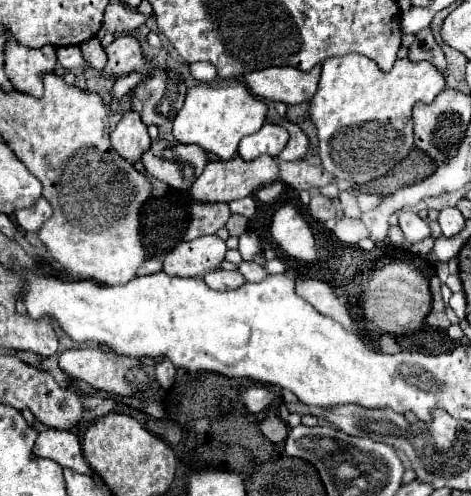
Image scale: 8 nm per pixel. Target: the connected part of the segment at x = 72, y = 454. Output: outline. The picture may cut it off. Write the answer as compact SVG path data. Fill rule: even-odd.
M42 431L38 433L38 439L32 447L32 453L36 457L48 457L56 461L62 467L74 469L84 475L94 475L92 467L86 463L82 447L80 447L80 437L72 431Z

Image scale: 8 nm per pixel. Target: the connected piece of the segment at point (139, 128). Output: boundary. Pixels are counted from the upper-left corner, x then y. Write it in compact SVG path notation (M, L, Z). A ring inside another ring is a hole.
M130 111L122 115L116 129L110 133L110 141L114 151L130 165L136 165L152 145L146 125L136 113Z

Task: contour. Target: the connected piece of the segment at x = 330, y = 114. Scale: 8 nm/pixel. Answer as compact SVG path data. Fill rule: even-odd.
M342 55L330 57L322 63L322 75L318 91L310 99L310 119L318 129L318 153L322 167L332 175L354 181L358 185L368 183L376 177L386 175L394 169L412 149L412 107L420 103L430 103L446 87L444 77L428 61L412 63L410 59L398 59L392 71L382 73L368 57L364 55Z

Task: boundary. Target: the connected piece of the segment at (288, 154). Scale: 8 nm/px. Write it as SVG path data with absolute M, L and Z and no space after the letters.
M268 119L268 121L286 127L288 133L290 133L288 145L284 147L284 151L280 153L278 159L280 159L280 161L296 161L296 159L302 159L304 153L306 153L306 149L308 149L308 137L304 135L304 131L302 131L298 125L286 121L286 119Z

